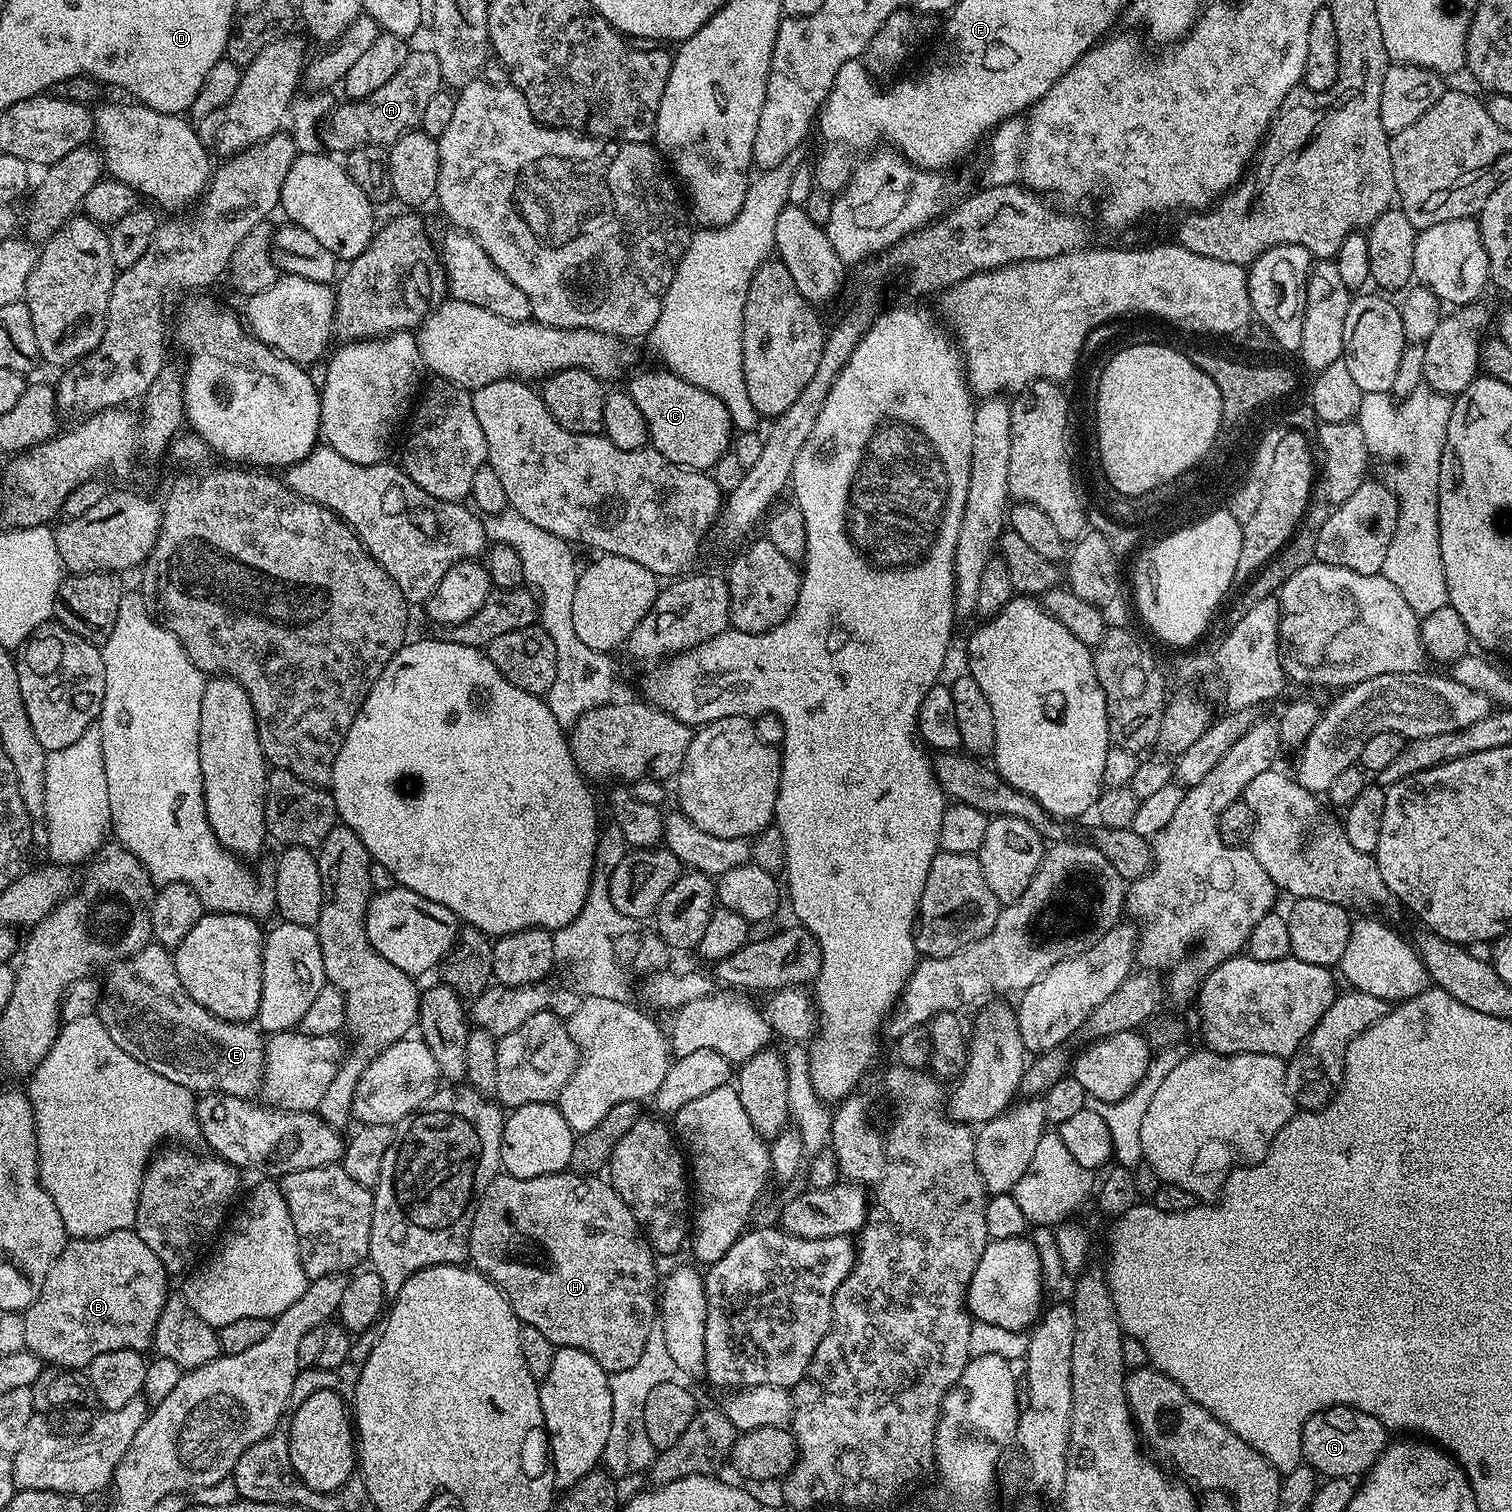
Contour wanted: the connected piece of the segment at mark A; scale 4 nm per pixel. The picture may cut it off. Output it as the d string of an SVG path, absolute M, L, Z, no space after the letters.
M431 50L409 51L406 62L402 62L402 67L394 73L390 82L386 82L386 86L378 86L374 94L361 100L348 100L333 107L332 115L322 128L323 147L332 154L347 154L363 144L392 145L402 138L402 134L419 129L430 98L442 91L443 84L442 69Z

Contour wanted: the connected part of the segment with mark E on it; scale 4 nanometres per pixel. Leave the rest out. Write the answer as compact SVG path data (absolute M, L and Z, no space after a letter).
M150 942L140 952L111 965L106 975L98 1015L110 1038L130 1058L138 1058L154 1074L186 1086L193 1094L223 1092L252 1098L261 1091L265 1037L251 1023L235 1024L210 1014L206 1006L198 1006L182 986L169 949Z

